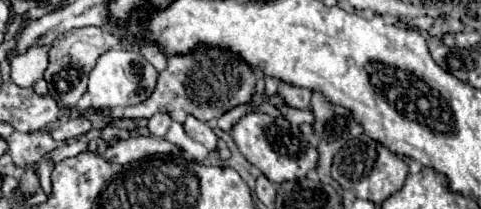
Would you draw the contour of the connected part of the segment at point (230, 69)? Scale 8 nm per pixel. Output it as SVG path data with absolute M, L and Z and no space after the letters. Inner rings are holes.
M199 45L187 55L171 55L167 61L167 69L159 73L155 91L141 103L125 107L121 111L123 117L141 119L153 117L157 111L169 113L173 121L185 123L189 115L197 117L199 121L213 121L219 119L223 113L253 101L255 95L255 69L247 65L237 53Z

